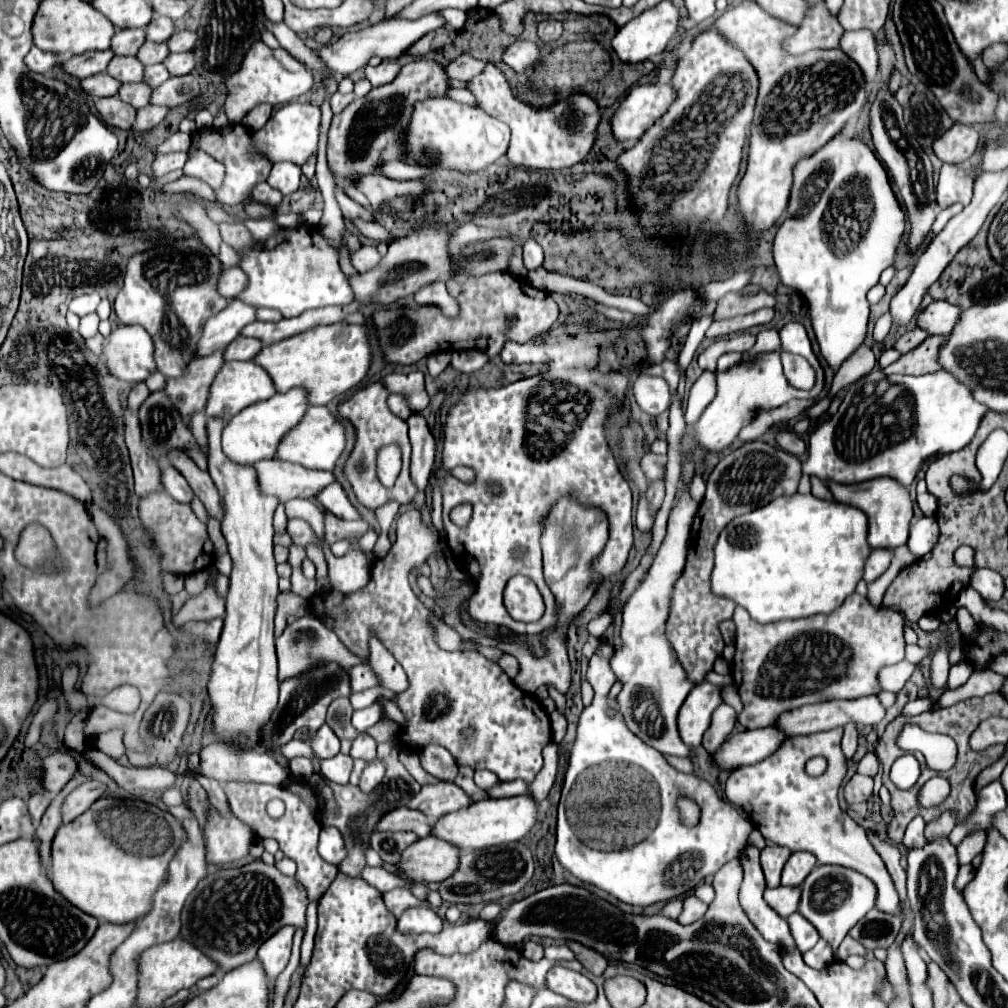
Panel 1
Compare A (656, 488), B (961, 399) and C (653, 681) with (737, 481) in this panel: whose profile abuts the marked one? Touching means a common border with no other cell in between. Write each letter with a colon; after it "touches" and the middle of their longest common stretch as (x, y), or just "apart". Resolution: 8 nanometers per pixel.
A: apart
B: touches (801, 466)
C: touches (669, 604)

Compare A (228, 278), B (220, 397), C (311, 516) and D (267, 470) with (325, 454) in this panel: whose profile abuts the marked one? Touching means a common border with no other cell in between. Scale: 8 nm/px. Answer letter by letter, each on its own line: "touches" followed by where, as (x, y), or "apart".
A: apart
B: apart
C: apart
D: touches (303, 466)

